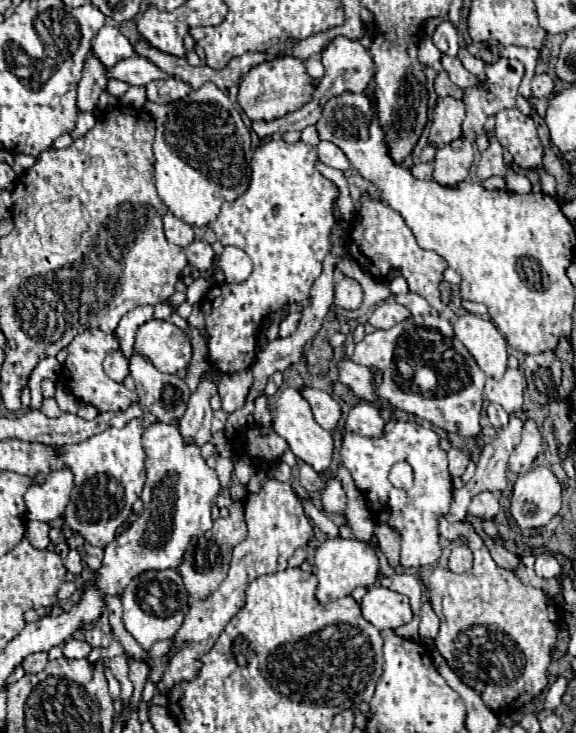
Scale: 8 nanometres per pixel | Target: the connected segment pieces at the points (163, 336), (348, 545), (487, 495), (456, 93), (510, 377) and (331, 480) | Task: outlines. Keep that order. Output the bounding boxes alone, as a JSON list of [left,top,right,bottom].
[[134,319,190,373],[314,539,378,603],[468,491,500,519],[434,75,462,99],[484,369,526,413],[322,475,348,515]]

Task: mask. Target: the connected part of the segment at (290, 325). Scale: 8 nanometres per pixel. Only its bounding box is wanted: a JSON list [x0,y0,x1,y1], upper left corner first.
[280,313,302,337]

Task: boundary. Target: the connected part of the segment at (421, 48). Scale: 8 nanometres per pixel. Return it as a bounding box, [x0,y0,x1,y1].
[418,37,440,65]

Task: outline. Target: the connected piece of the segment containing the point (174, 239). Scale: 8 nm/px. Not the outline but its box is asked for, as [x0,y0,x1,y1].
[164,211,194,247]

